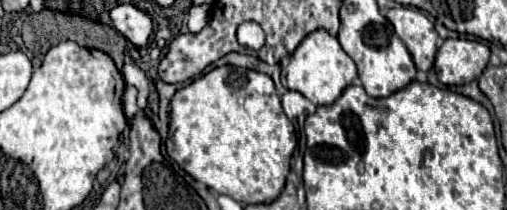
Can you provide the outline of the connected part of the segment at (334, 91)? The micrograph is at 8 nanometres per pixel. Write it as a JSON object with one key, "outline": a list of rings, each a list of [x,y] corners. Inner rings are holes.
{"outline":[[[314,30],[300,42],[290,58],[290,64],[286,66],[286,88],[304,94],[316,106],[326,106],[332,104],[342,94],[342,90],[354,82],[356,76],[356,64],[342,50],[338,40],[326,30]]]}

